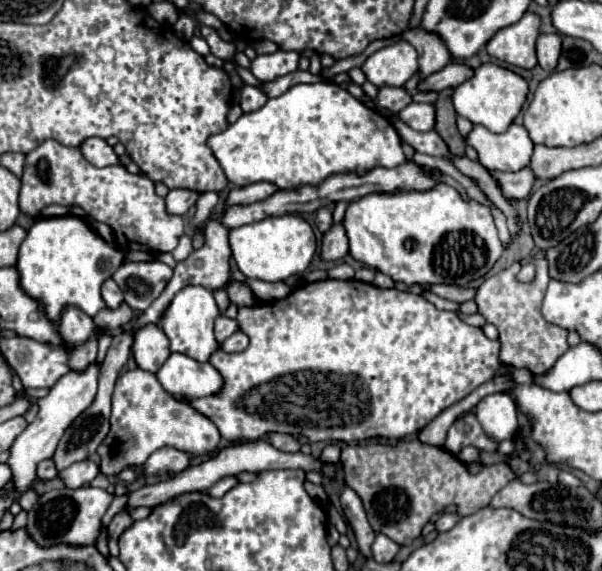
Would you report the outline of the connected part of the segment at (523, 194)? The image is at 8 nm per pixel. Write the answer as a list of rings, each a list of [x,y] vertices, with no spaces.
[[[521,169],[521,171],[493,171],[491,173],[493,181],[499,185],[501,193],[505,199],[515,199],[515,201],[521,201],[521,199],[527,199],[533,183],[535,183],[535,177],[533,173],[529,173],[529,169]]]

